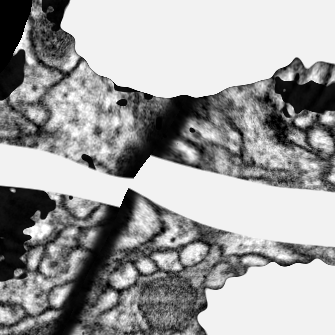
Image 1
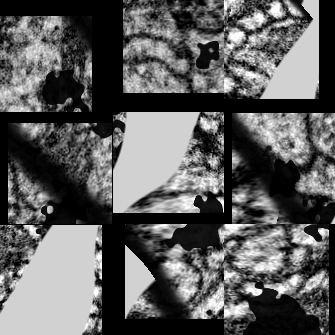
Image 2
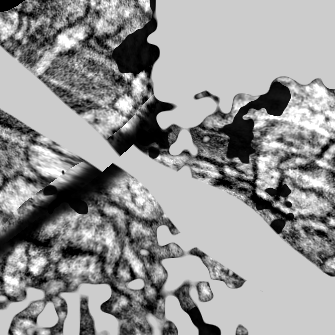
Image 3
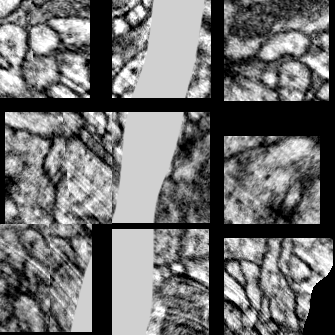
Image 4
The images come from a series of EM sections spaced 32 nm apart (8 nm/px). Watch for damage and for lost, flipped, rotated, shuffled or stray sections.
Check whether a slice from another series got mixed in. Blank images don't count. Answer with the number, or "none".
none

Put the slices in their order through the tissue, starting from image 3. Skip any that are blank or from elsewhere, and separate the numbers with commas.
3, 1, 2, 4

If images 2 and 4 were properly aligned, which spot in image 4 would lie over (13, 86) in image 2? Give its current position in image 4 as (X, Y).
(270, 188)

